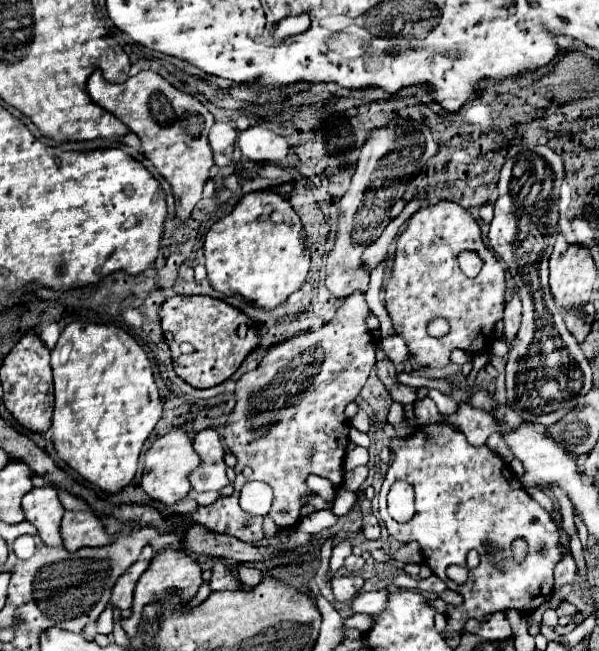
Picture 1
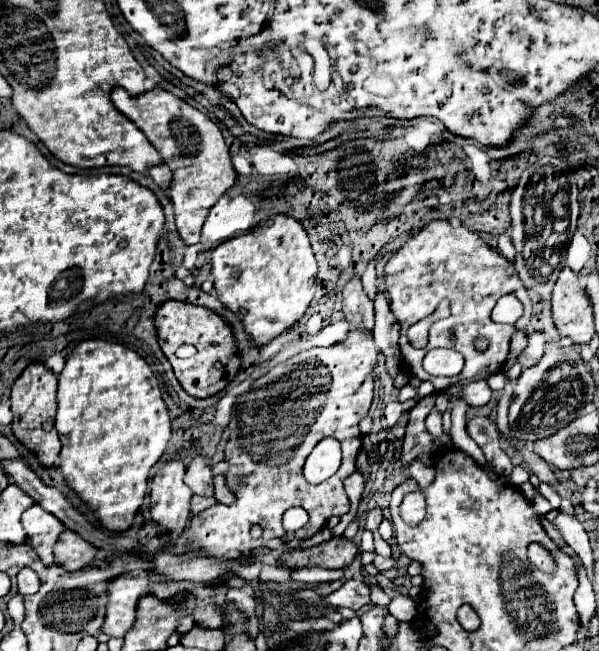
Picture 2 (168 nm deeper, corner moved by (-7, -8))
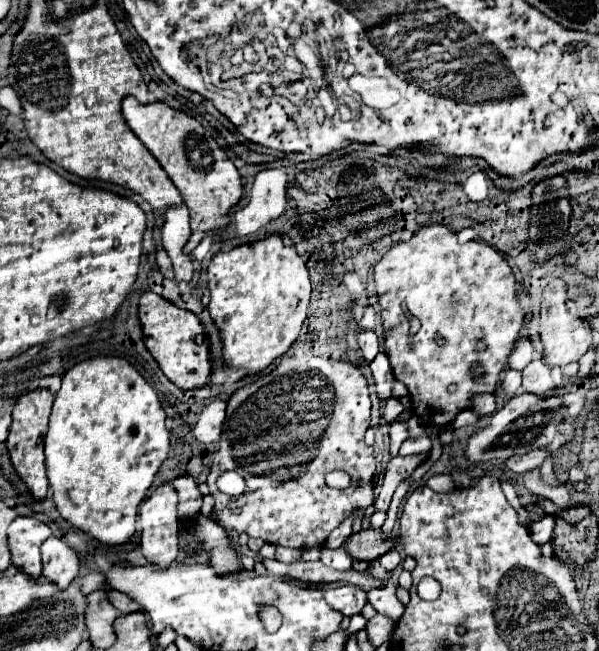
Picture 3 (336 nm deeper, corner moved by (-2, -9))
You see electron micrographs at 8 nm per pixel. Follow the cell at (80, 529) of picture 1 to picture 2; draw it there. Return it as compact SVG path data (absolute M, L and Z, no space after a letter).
M64 530L54 548L56 562L70 572L88 566L96 558L96 554L98 554L98 548L72 530Z

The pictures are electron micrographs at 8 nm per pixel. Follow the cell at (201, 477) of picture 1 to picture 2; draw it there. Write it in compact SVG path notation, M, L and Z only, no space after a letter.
M196 456L184 476L186 486L198 496L214 496L214 474L212 474L212 462L206 456Z

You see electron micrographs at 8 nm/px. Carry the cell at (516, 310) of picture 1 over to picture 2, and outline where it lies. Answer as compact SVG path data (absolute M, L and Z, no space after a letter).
M532 330L532 332L526 334L526 340L528 340L528 346L518 356L518 362L522 364L522 368L528 368L528 366L532 366L534 362L540 360L540 356L544 352L544 342L548 340L548 336L542 334L542 332Z

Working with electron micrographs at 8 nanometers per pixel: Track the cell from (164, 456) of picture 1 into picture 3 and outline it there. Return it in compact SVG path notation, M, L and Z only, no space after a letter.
M171 483L161 485L155 489L155 493L145 499L139 507L139 521L141 521L141 553L147 559L147 563L157 565L161 569L169 567L179 557L179 521L177 521L177 493Z

